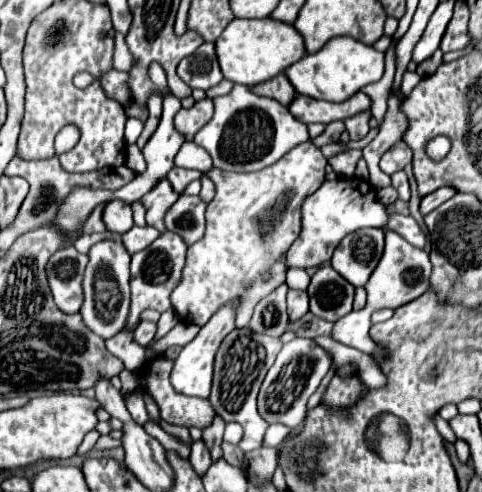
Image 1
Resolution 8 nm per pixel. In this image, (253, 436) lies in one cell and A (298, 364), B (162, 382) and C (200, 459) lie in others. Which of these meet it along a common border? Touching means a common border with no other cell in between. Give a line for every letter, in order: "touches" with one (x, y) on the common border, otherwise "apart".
A: touches (260, 387)
B: touches (212, 407)
C: apart

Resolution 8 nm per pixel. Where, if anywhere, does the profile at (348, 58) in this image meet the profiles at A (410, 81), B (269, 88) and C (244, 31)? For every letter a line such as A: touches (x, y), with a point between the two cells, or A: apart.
A: apart
B: touches (290, 83)
C: touches (295, 62)

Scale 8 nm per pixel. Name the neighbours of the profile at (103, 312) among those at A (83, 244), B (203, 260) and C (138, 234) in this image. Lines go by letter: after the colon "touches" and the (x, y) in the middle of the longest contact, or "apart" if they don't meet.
A: touches (96, 243)
B: apart
C: touches (124, 246)

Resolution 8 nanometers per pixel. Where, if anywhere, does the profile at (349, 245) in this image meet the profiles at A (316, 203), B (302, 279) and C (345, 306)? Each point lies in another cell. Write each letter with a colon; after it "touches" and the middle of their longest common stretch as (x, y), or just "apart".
A: touches (350, 233)
B: apart
C: touches (341, 275)

